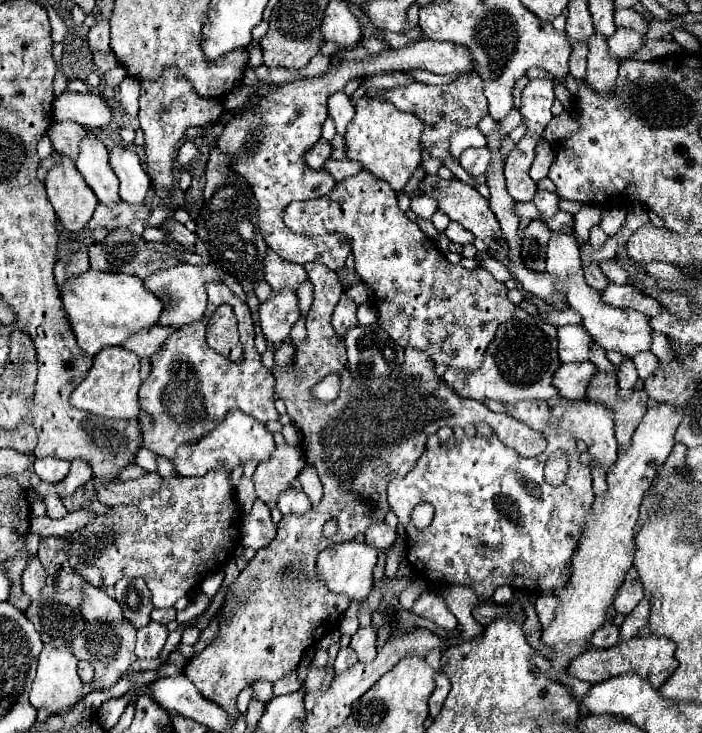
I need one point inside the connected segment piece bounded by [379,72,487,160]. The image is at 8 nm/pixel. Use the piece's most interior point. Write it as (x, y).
(445, 109)

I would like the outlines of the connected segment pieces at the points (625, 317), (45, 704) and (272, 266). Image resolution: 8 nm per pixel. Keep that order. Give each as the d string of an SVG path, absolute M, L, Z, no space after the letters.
M551 232L551 240L547 246L547 272L557 278L561 292L567 296L567 304L583 316L583 326L593 336L595 344L603 346L605 350L617 350L629 358L633 358L637 352L649 350L649 344L651 344L649 318L645 318L637 310L621 310L621 308L607 306L601 300L601 294L593 290L591 286L587 286L583 278L583 268L579 262L579 244L571 234Z
M43 644L43 650L39 654L37 676L33 680L33 688L29 696L35 708L47 708L55 714L67 712L81 698L81 680L77 676L77 658L73 656L69 646Z
M269 248L267 258L263 260L263 274L265 280L273 290L277 288L297 288L299 282L307 280L307 272L301 264L293 264L283 260L277 252Z

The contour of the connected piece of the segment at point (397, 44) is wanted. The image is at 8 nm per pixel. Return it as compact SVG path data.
M381 30L381 32L383 32L385 42L387 42L391 48L403 48L405 44L409 44L409 38L403 36L403 34L395 34L395 32L389 32L389 30Z

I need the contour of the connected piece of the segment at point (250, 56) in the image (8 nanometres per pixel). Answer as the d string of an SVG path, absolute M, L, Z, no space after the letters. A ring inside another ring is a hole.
M249 44L249 46L247 46L247 66L249 66L249 68L257 68L257 66L261 66L261 64L263 64L263 54L261 54L259 46Z

